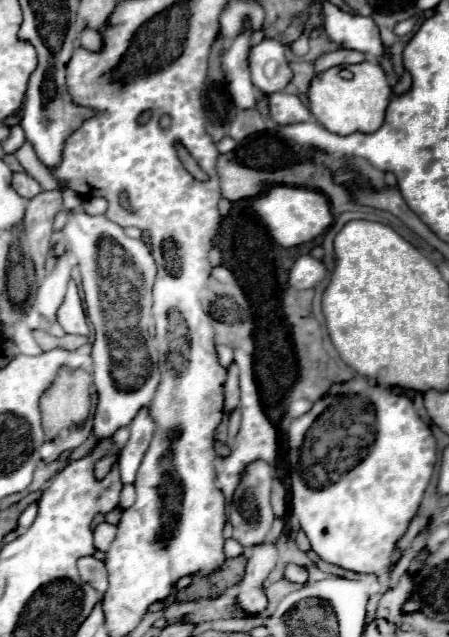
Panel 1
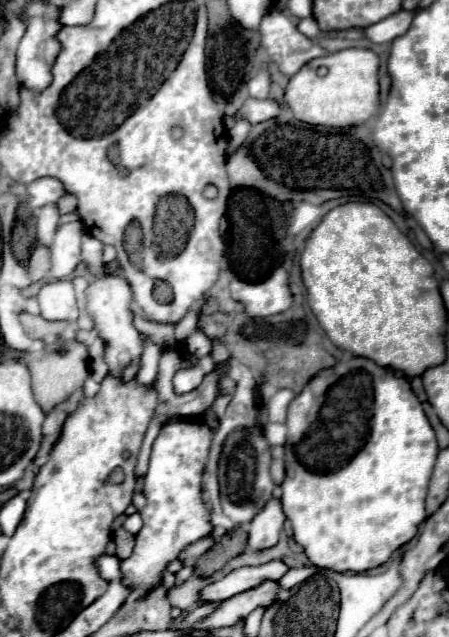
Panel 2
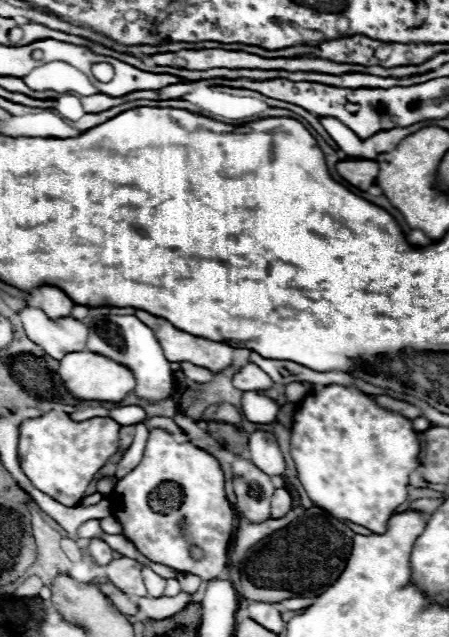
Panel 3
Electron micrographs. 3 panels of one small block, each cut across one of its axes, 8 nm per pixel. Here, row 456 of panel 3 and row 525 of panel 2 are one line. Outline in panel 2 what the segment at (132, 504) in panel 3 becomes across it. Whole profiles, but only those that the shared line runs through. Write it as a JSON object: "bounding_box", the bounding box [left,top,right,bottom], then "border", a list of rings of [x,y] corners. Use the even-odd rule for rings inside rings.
{"bounding_box":[120,418,214,596],"border":[[[178,418],[176,422],[166,424],[160,430],[152,446],[150,466],[144,476],[142,490],[142,494],[146,496],[146,506],[140,510],[144,526],[136,534],[132,556],[120,560],[122,584],[130,590],[140,590],[142,596],[162,586],[168,564],[176,560],[186,546],[204,536],[210,536],[210,532],[214,530],[208,504],[202,498],[202,474],[210,442],[212,430],[204,422]]]}

